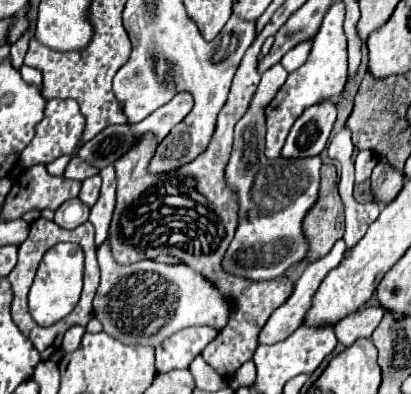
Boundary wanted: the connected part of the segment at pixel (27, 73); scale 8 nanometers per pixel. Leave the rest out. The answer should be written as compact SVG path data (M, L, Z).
M23 65L19 70L21 77L24 81L29 84L36 85L38 88L42 86L42 73L40 70L30 67L27 65Z

